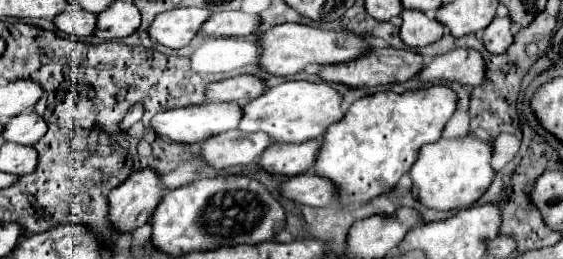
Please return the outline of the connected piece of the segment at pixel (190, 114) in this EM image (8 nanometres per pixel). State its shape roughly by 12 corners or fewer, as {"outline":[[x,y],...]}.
{"outline":[[237,102],[195,104],[159,112],[159,138],[195,144],[237,128]]}

